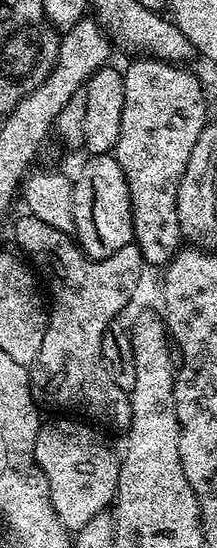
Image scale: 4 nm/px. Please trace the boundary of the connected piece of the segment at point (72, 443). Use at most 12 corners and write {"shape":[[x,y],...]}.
{"shape":[[71,418],[44,421],[35,463],[68,532],[114,503],[120,455]]}

